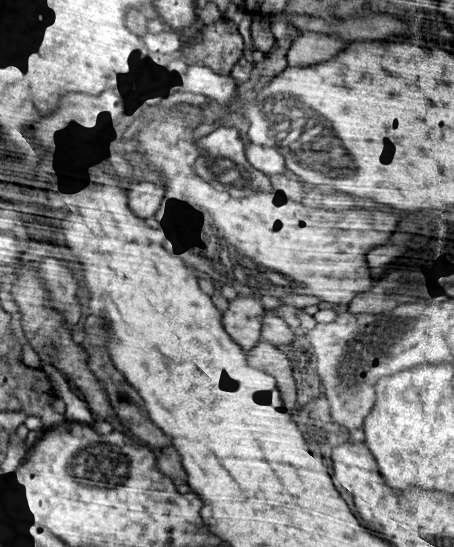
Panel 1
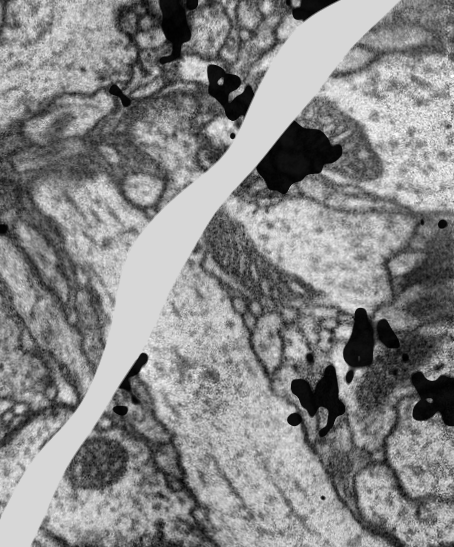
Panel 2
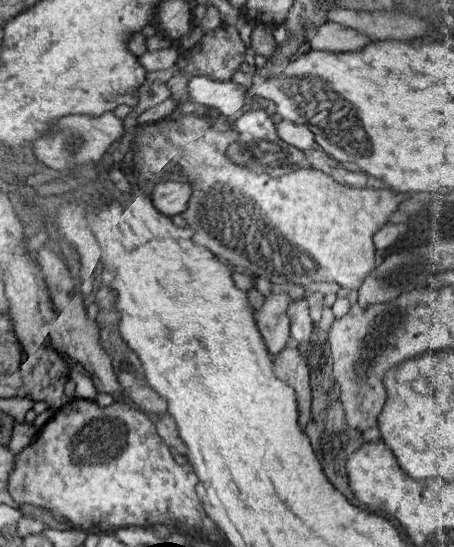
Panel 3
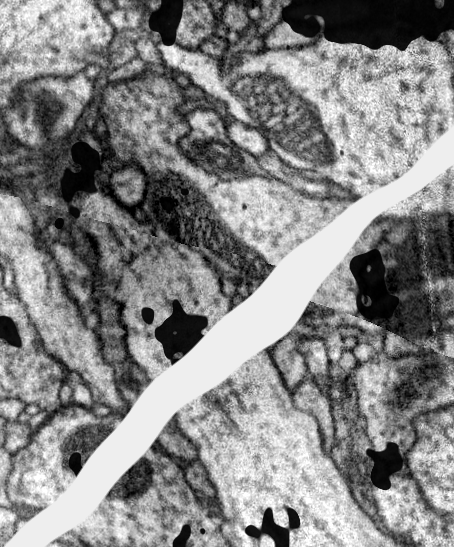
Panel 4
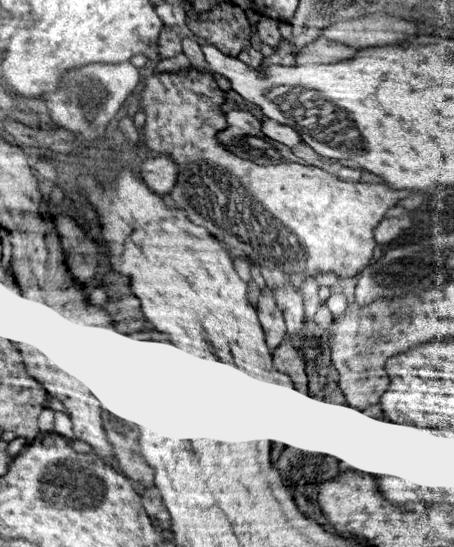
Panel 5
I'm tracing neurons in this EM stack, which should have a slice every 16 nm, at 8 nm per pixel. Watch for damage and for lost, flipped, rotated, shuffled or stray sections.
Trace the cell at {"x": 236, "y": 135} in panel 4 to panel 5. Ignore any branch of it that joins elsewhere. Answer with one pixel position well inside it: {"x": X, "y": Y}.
{"x": 278, "y": 132}

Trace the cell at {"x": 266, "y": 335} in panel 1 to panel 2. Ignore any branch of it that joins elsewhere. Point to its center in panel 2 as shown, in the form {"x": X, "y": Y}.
{"x": 296, "y": 350}

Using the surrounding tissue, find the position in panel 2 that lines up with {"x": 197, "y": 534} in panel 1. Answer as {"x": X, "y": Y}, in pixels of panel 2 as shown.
{"x": 190, "y": 534}

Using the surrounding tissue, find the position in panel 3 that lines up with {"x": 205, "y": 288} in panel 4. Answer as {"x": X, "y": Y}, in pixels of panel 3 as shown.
{"x": 210, "y": 281}

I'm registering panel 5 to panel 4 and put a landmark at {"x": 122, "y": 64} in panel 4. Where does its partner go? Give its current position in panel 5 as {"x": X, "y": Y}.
{"x": 168, "y": 58}

